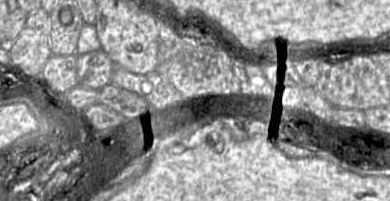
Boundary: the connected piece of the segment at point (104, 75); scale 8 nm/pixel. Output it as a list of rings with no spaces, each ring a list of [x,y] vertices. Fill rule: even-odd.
[[[102,49],[77,56],[77,73],[80,85],[100,90],[111,83],[114,62]]]

